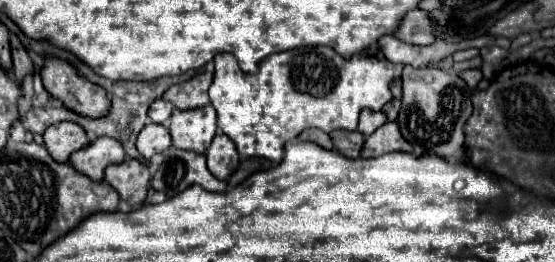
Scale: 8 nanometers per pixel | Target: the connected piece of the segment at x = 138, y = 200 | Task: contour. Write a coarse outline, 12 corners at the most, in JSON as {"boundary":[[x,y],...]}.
{"boundary":[[138,159],[108,165],[104,181],[142,205],[150,173]]}

